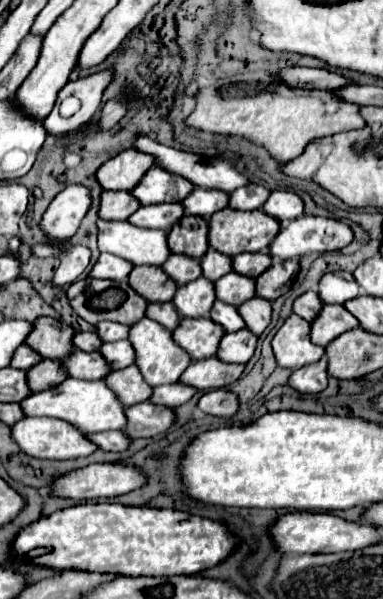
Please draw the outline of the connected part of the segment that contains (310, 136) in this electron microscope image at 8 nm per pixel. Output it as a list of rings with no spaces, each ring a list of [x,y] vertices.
[[[252,73],[246,77],[232,75],[214,81],[198,91],[196,109],[186,117],[186,125],[212,133],[242,135],[258,145],[264,145],[274,159],[282,163],[296,159],[306,149],[306,143],[312,143],[314,139],[366,125],[366,121],[360,117],[362,105],[348,103],[332,91],[288,87],[282,81],[276,81],[280,79],[268,79]]]

